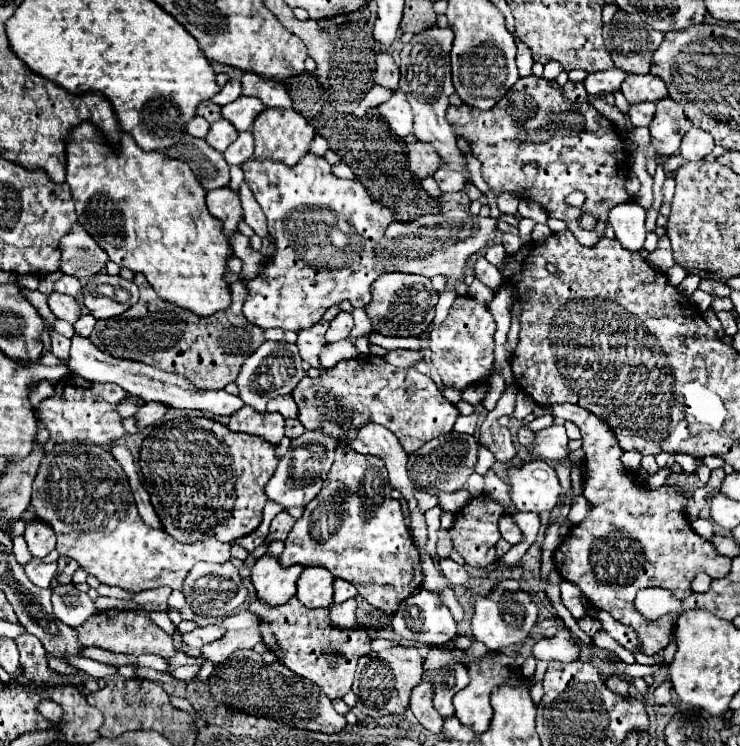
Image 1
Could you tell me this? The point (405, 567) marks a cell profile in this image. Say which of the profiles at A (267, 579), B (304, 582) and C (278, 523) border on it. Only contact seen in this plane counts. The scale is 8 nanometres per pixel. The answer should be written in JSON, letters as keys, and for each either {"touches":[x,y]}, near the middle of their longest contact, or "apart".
{"A":{"touches":[288,567]},"B":{"touches":[323,568]},"C":{"touches":[289,531]}}

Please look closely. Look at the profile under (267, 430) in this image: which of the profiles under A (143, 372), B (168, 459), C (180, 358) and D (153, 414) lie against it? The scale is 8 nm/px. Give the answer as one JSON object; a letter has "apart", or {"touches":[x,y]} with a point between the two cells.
{"A":{"touches":[237,411]},"B":{"touches":[252,435]},"C":"apart","D":"apart"}

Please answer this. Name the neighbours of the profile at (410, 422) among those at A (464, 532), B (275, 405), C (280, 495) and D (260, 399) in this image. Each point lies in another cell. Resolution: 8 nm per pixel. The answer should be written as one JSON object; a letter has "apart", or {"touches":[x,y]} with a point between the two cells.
{"A":"apart","B":{"touches":[296,405]},"C":{"touches":[325,434]},"D":{"touches":[297,383]}}

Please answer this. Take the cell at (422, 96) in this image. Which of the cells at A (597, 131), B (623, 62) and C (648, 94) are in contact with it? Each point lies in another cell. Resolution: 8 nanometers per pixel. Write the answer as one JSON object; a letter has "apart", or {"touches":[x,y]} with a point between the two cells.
{"A":{"touches":[449,123]},"B":"apart","C":"apart"}

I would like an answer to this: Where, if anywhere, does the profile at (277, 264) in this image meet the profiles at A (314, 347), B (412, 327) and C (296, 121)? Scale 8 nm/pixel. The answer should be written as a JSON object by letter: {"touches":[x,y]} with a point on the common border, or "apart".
{"A":{"touches":[310,326]},"B":{"touches":[370,288]},"C":{"touches":[281,161]}}

